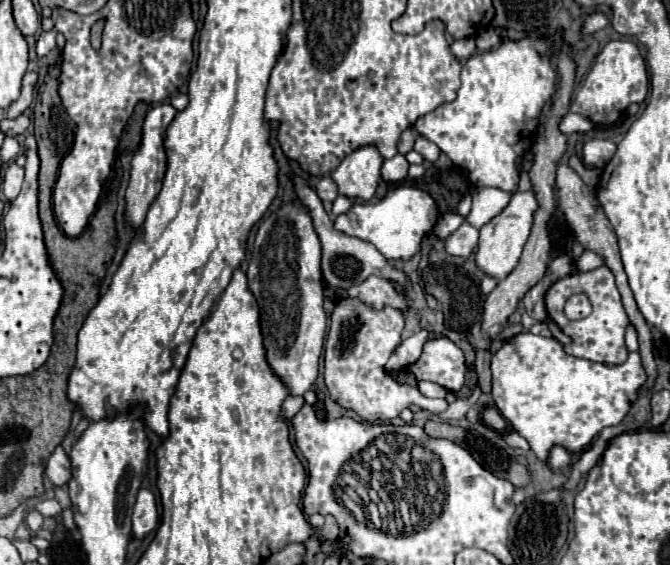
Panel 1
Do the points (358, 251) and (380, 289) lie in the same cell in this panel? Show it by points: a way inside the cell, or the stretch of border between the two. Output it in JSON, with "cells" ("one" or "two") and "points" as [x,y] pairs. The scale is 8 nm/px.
{"cells":"two","points":[[348,289],[352,286],[360,285],[370,276],[379,276],[395,284],[399,291],[408,294]]}

